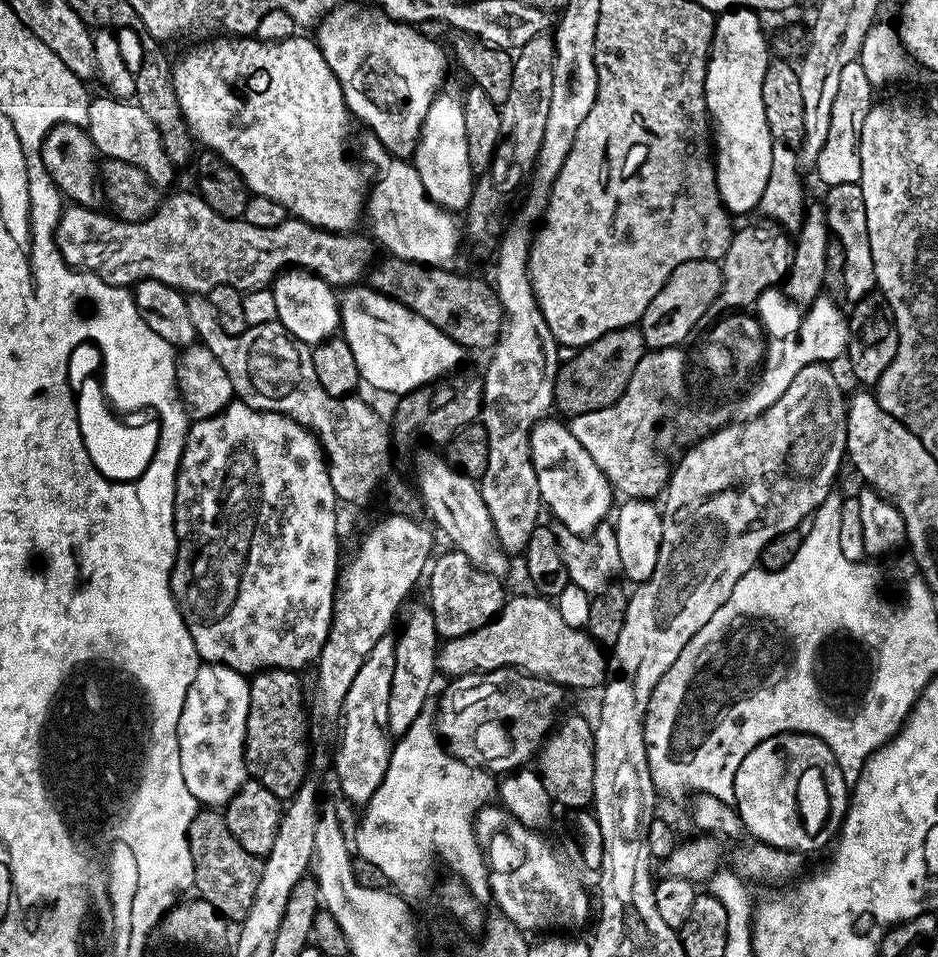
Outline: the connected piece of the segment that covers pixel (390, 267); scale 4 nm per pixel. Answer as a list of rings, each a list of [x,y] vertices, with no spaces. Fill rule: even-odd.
[[[395,258],[384,259],[386,260],[380,265],[377,263],[367,273],[367,287],[414,310],[414,314],[426,318],[430,326],[438,326],[438,330],[445,332],[451,340],[458,342],[466,350],[488,350],[500,339],[502,309],[500,300],[489,285],[487,288],[480,280],[459,276],[458,273],[451,272],[453,269],[448,266],[415,264]]]

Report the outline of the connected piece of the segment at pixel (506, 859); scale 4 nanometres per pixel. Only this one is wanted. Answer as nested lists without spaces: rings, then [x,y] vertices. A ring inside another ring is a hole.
[[[485,806],[476,813],[476,839],[486,842],[486,863],[488,865],[488,891],[491,899],[496,899],[499,915],[507,917],[521,930],[568,930],[571,924],[580,924],[588,916],[588,896],[584,884],[576,877],[576,872],[556,853],[556,848],[535,828],[521,824],[508,814],[503,807]]]

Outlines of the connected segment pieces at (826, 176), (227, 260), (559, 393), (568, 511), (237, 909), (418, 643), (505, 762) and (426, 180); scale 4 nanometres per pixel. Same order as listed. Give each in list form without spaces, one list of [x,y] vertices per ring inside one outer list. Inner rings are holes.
[[[859,59],[847,63],[839,75],[837,95],[831,106],[830,130],[827,131],[826,144],[818,154],[815,175],[820,175],[824,186],[833,188],[843,184],[860,183],[860,130],[858,125],[866,122],[866,114],[874,103],[874,86],[870,78],[866,78],[866,70],[862,70]]]
[[[195,191],[176,192],[165,199],[155,214],[137,224],[121,220],[115,215],[103,216],[95,208],[68,206],[61,211],[56,227],[56,245],[70,267],[82,272],[93,272],[107,284],[135,286],[146,279],[169,284],[185,294],[206,294],[214,286],[229,284],[241,290],[267,289],[285,270],[303,270],[320,276],[333,286],[352,286],[369,271],[374,244],[367,235],[347,232],[327,232],[295,218],[286,218],[278,226],[263,228],[250,226],[244,219],[227,220],[220,216]]]
[[[637,327],[619,328],[604,334],[586,347],[579,349],[569,361],[561,363],[555,376],[555,409],[571,418],[591,410],[605,409],[613,405],[626,390],[638,362],[648,349]]]
[[[560,418],[552,419],[539,420],[530,434],[530,458],[538,474],[538,490],[543,507],[556,515],[555,523],[559,527],[570,530],[576,536],[593,535],[596,527],[605,523],[613,511],[613,486],[606,474],[598,470],[598,462],[586,454],[582,442],[570,434],[567,423]]]
[[[220,810],[197,811],[190,822],[188,841],[196,875],[194,888],[199,899],[210,902],[225,921],[244,921],[246,914],[250,914],[250,906],[254,906],[254,896],[258,894],[258,882],[262,878],[261,857],[250,854],[250,850],[244,849],[242,842],[230,834],[230,826],[226,826],[226,818]]]
[[[416,608],[408,616],[400,636],[395,637],[394,682],[390,682],[390,706],[388,707],[388,731],[393,737],[403,737],[415,720],[425,715],[424,703],[432,692],[432,679],[438,676],[438,637],[432,609]]]
[[[518,668],[471,672],[455,677],[449,684],[452,685],[440,696],[440,709],[434,712],[434,727],[447,751],[465,764],[493,774],[507,774],[513,768],[525,767],[529,763],[528,759],[531,756],[533,759],[539,753],[544,741],[553,731],[554,721],[557,719],[556,707],[559,706],[562,695],[559,684],[541,680],[540,677]]]
[[[444,90],[433,98],[415,147],[414,165],[429,200],[453,214],[465,211],[470,202],[474,175],[467,153],[465,119],[459,95],[456,97],[454,93]]]

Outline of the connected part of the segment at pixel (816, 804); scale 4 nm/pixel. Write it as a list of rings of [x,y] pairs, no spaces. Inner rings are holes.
[[[779,732],[777,736],[771,736],[758,742],[758,746],[754,746],[754,750],[750,750],[750,754],[746,754],[746,758],[742,758],[742,766],[738,766],[738,774],[734,778],[734,807],[744,823],[745,833],[753,839],[761,840],[764,844],[770,844],[775,848],[789,848],[792,852],[811,854],[811,852],[818,851],[819,848],[826,847],[825,849],[827,849],[837,839],[842,823],[841,818],[848,813],[849,799],[850,785],[846,782],[830,746],[826,746],[826,742],[822,742],[809,732]]]

